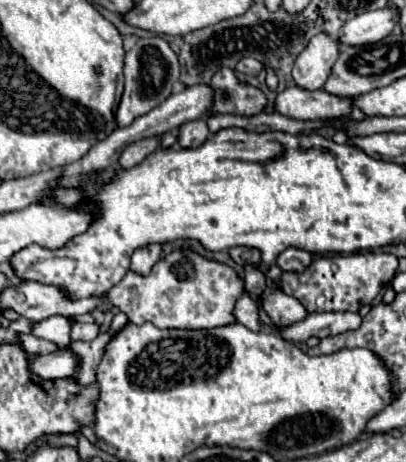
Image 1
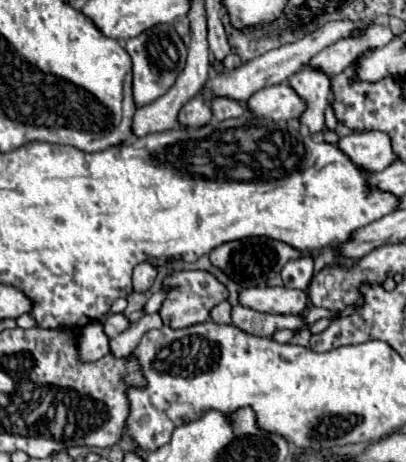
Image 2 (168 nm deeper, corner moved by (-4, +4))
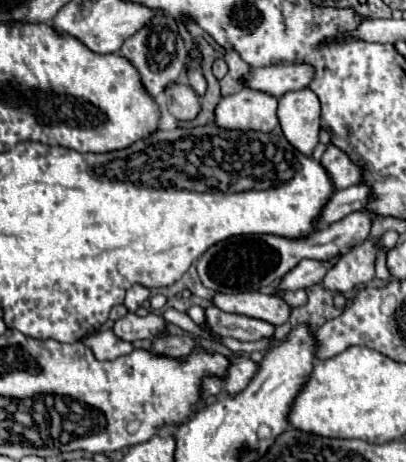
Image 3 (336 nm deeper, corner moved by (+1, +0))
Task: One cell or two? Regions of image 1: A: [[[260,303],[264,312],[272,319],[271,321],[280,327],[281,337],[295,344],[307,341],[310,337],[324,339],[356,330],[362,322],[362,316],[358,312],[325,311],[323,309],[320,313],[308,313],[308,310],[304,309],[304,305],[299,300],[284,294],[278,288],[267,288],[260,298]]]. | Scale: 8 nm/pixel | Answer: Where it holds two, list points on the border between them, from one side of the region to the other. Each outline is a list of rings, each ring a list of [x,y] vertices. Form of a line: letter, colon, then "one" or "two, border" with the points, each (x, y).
A: two, border (309, 313), (299, 321), (280, 328)

